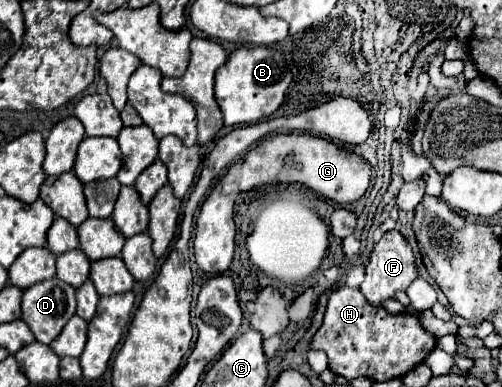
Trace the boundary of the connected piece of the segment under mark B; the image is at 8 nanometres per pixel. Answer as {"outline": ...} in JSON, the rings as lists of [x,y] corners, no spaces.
{"outline":[[[237,48],[229,54],[223,68],[215,74],[215,100],[223,112],[225,126],[241,126],[253,124],[269,118],[285,98],[285,90],[291,84],[291,68],[287,66],[283,54],[275,48]]]}

